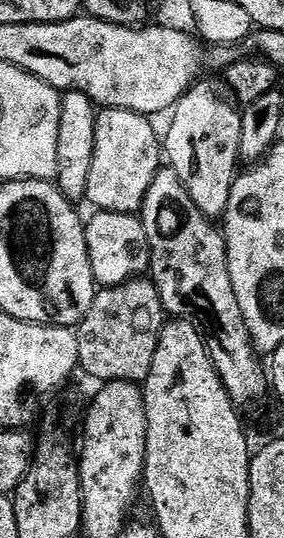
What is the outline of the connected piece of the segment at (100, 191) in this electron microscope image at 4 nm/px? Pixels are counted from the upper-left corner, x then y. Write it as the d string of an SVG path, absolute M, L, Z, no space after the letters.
M102 109L96 123L96 149L92 155L92 171L88 174L88 187L85 200L91 201L98 211L107 213L137 214L142 208L142 200L152 185L152 179L160 168L160 137L154 134L150 126L151 118L141 113L124 111L123 109Z

